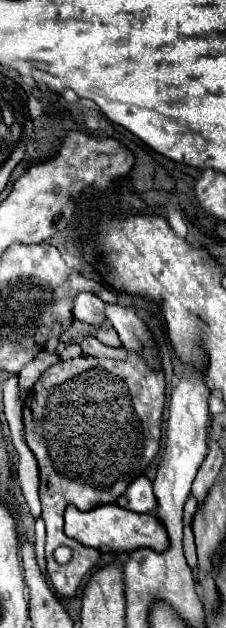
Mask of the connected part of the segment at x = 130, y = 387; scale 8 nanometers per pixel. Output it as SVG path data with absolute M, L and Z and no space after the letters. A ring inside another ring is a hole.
M127 351L127 355L127 361L85 355L59 361L39 377L25 399L25 441L37 459L41 477L39 497L43 507L41 517L47 525L47 575L55 591L65 597L75 593L81 579L99 561L99 551L75 543L63 533L63 511L67 503L73 503L81 511L115 503L159 451L165 377L163 371L151 369L135 351ZM59 545L73 549L71 563L59 565L53 559L53 551Z

